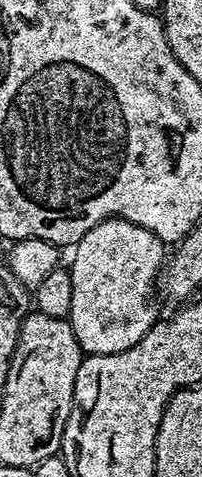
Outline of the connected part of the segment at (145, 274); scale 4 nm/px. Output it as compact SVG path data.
M103 220L74 245L70 271L74 282L74 295L70 301L70 314L66 318L72 324L80 343L81 353L90 356L118 354L130 350L152 328L158 319L152 305L152 287L157 287L162 265L166 260L166 245L150 230L129 220Z

